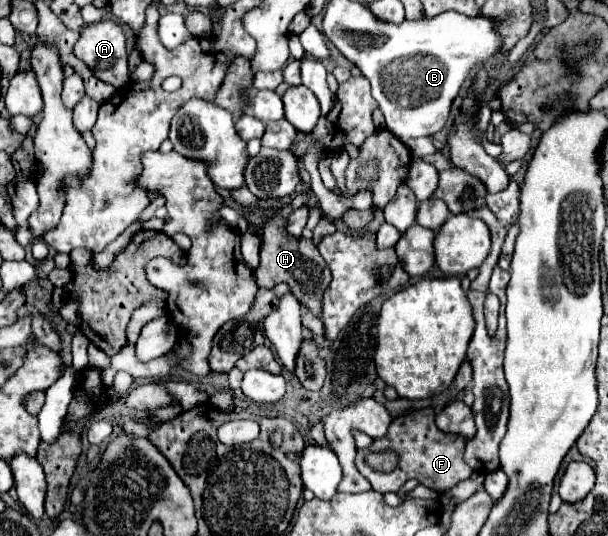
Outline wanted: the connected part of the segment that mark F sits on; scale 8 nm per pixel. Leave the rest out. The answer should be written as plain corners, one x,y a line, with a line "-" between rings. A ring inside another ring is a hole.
425,408
425,410
415,410
411,412
409,416
403,416
403,418
395,418
389,426
389,432
375,440
371,444
371,452
385,452
385,450
391,450
397,454
397,466
395,470
391,472
377,472
373,470
367,462
365,462
365,456
367,456
367,450
357,450
357,468
359,472
371,482
373,490
381,492
381,494
387,494
387,492
399,492
401,486
415,478
419,480
419,483
427,488
434,490
438,493
450,490
461,480
467,480
473,470
465,464
463,460
463,450
465,450
465,444
467,440
459,434
445,434
441,432
437,426
435,426
435,414
431,408

